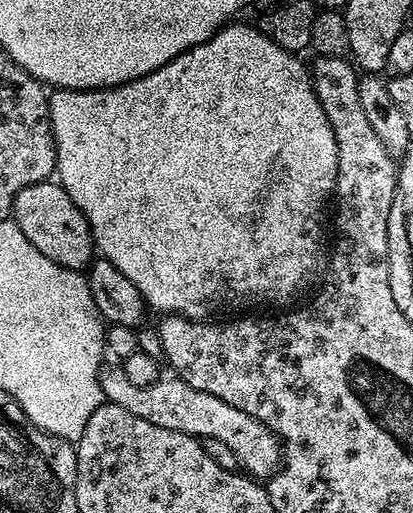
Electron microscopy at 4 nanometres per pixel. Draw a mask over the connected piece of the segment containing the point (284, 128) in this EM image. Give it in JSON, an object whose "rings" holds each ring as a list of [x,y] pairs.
{"rings":[[[235,21],[233,24],[223,26],[222,29],[215,32],[213,38],[210,38],[204,44],[193,46],[191,50],[184,52],[180,56],[176,56],[176,60],[164,64],[164,68],[160,68],[143,78],[126,82],[123,86],[109,86],[106,90],[55,89],[49,95],[50,123],[54,133],[54,147],[56,148],[56,160],[58,161],[56,167],[57,181],[66,189],[68,196],[76,204],[76,208],[80,208],[80,212],[88,220],[90,234],[94,237],[97,253],[101,257],[108,259],[117,270],[124,272],[124,276],[128,276],[128,280],[132,280],[132,284],[136,284],[136,288],[140,288],[140,296],[145,300],[147,307],[151,311],[159,310],[159,315],[162,316],[181,314],[183,318],[206,320],[214,316],[217,310],[230,309],[238,310],[234,312],[246,312],[249,311],[246,310],[249,306],[278,306],[281,302],[288,301],[297,292],[298,285],[301,282],[308,281],[321,266],[322,269],[324,266],[324,258],[322,262],[322,213],[326,210],[326,201],[329,198],[331,201],[338,184],[338,145],[336,144],[336,136],[332,132],[332,124],[328,122],[328,116],[316,96],[314,80],[307,63],[305,66],[298,59],[301,57],[295,51],[280,48],[280,44],[273,42],[257,25],[245,26],[244,23],[237,22]]]}

